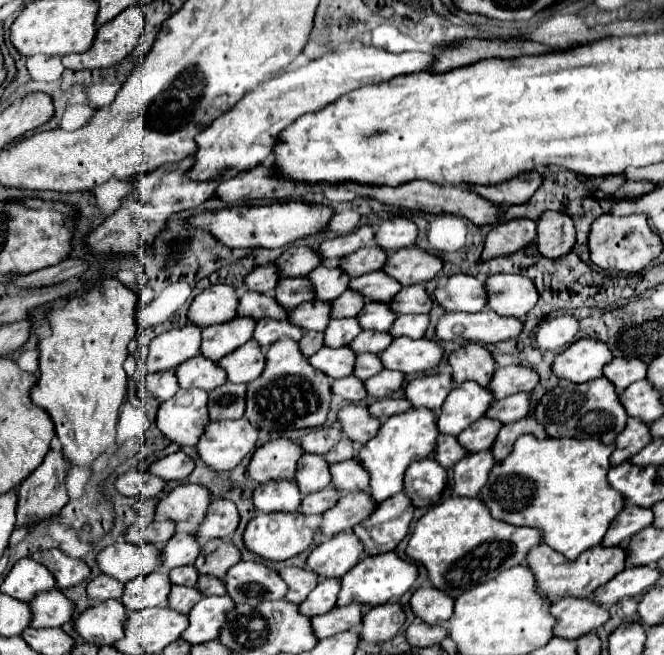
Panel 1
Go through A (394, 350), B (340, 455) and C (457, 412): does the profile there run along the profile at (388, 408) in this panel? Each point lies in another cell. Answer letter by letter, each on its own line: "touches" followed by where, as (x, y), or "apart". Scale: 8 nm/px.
A: apart
B: apart
C: apart

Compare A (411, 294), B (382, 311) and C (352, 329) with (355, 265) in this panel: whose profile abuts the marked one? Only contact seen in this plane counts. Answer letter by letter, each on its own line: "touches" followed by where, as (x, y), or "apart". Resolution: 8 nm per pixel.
A: apart
B: apart
C: apart

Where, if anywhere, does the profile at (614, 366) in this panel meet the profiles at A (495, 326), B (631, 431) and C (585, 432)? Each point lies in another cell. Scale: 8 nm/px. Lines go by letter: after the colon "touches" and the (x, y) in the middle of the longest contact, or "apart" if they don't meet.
A: apart
B: apart
C: touches (611, 382)

